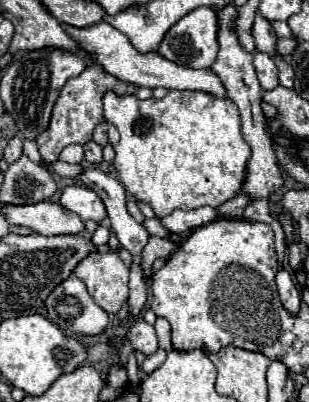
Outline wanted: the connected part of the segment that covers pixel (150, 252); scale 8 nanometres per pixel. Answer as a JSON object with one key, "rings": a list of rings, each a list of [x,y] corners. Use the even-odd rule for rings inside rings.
{"rings":[[[149,236],[149,244],[143,250],[143,270],[147,276],[151,276],[151,266],[157,258],[169,258],[177,250],[175,242],[167,242],[157,236]]]}

